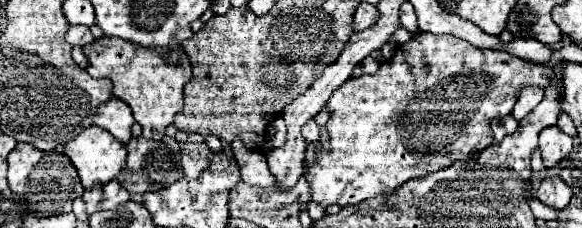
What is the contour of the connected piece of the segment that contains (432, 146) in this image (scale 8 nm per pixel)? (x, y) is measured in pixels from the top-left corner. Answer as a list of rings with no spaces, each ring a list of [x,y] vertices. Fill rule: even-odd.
[[[419,31],[419,33],[415,33],[415,35],[413,35],[413,37],[411,37],[411,39],[409,39],[409,41],[407,41],[407,43],[403,43],[403,45],[399,45],[399,47],[397,47],[397,49],[395,49],[395,51],[393,51],[393,57],[391,57],[391,59],[389,59],[389,61],[385,61],[385,63],[381,63],[381,65],[379,65],[379,69],[377,69],[377,73],[373,73],[373,75],[361,75],[361,77],[349,77],[349,79],[347,79],[347,81],[345,81],[345,83],[343,83],[343,85],[341,85],[341,87],[339,87],[339,89],[335,89],[335,91],[333,91],[333,95],[331,95],[331,97],[329,97],[329,99],[327,99],[327,103],[325,103],[325,107],[327,107],[327,109],[329,109],[329,111],[331,111],[331,117],[329,117],[329,121],[327,121],[327,133],[329,133],[329,147],[327,147],[327,149],[325,149],[325,147],[319,147],[319,159],[317,159],[317,161],[315,161],[315,163],[313,163],[313,165],[305,165],[305,177],[307,177],[307,181],[311,181],[311,201],[315,201],[315,203],[321,203],[321,205],[323,205],[323,207],[327,207],[327,205],[331,205],[331,203],[337,203],[337,205],[341,205],[341,207],[343,207],[343,205],[357,205],[357,203],[363,203],[363,201],[367,201],[367,199],[373,199],[373,197],[385,197],[385,195],[391,195],[391,193],[393,193],[393,191],[395,191],[395,189],[397,189],[397,187],[401,187],[401,185],[403,185],[403,183],[405,183],[405,181],[409,181],[409,179],[415,179],[415,177],[425,177],[425,175],[429,175],[429,173],[433,173],[433,171],[439,171],[439,169],[445,169],[445,167],[447,167],[447,165],[451,165],[451,163],[453,163],[453,161],[465,161],[465,159],[467,159],[467,157],[471,157],[471,153],[477,153],[477,151],[479,151],[479,149],[485,149],[485,147],[489,147],[489,145],[491,145],[491,141],[493,141],[493,133],[491,133],[491,125],[489,125],[489,123],[491,123],[491,119],[495,119],[495,117],[505,117],[505,115],[511,115],[511,111],[513,111],[513,105],[515,105],[515,103],[517,103],[517,99],[519,99],[519,93],[521,93],[521,91],[523,91],[523,89],[525,89],[525,87],[531,87],[531,85],[533,85],[533,87],[535,87],[535,85],[539,85],[539,87],[541,87],[541,89],[547,89],[547,87],[549,87],[549,85],[551,85],[551,79],[553,79],[553,77],[555,77],[555,69],[553,69],[553,67],[545,67],[545,65],[533,65],[533,63],[529,63],[529,61],[523,61],[523,59],[519,59],[519,57],[511,57],[511,55],[509,55],[509,53],[499,53],[499,51],[491,51],[491,49],[475,49],[475,47],[473,47],[473,45],[467,45],[467,43],[465,43],[465,41],[459,41],[459,39],[457,39],[457,37],[451,37],[451,35],[433,35],[433,33],[421,33],[421,31]],[[408,115],[435,115],[435,136],[434,136],[434,134],[433,134],[433,133],[431,133],[431,132],[430,132],[430,130],[427,130],[427,131],[426,131],[426,130],[423,130],[423,129],[421,129],[421,128],[418,128],[418,129],[413,129],[413,127],[411,127],[411,126],[412,126],[412,125],[414,125],[414,126],[415,126],[415,127],[416,127],[416,125],[417,125],[417,126],[418,126],[418,124],[419,124],[419,123],[422,123],[422,122],[424,122],[424,121],[421,121],[421,122],[418,122],[418,121],[416,121],[416,120],[412,120],[412,119],[410,119],[410,118],[409,118],[409,117],[408,117]]]

